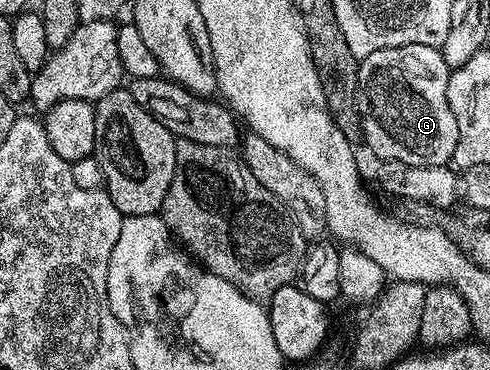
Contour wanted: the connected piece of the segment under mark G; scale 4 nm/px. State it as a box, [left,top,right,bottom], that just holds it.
[357,45,457,165]

